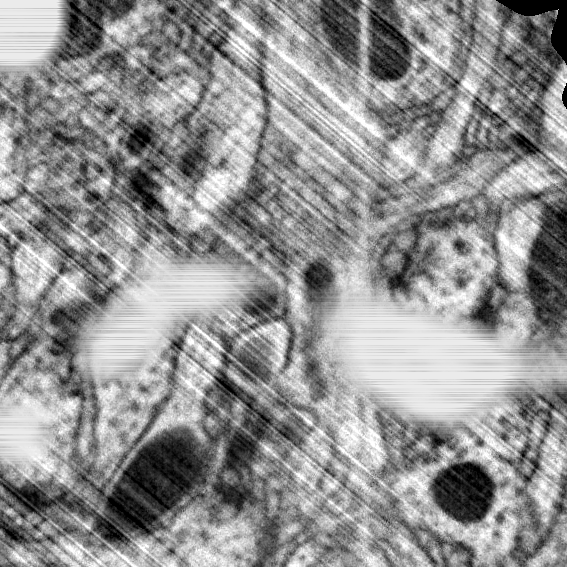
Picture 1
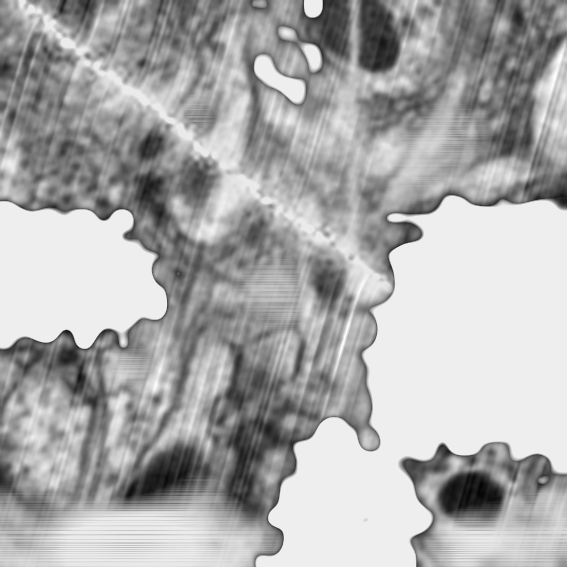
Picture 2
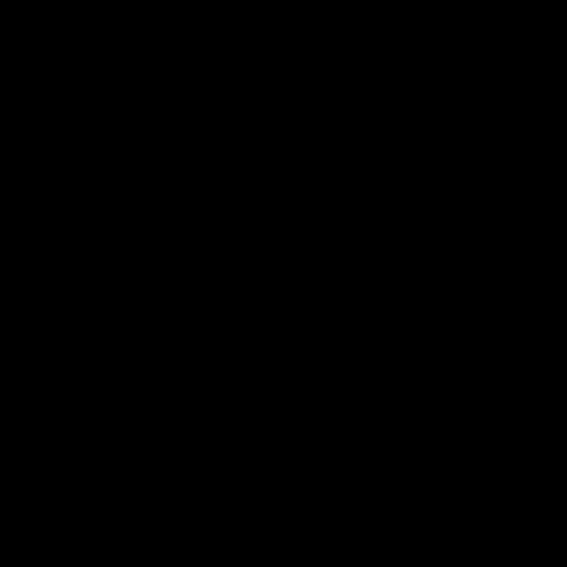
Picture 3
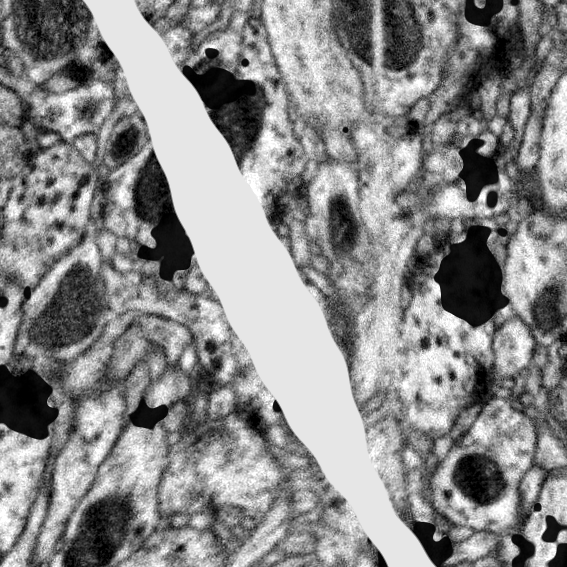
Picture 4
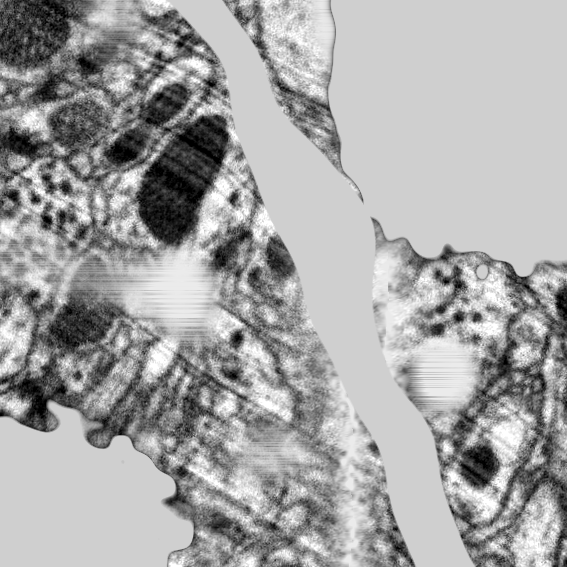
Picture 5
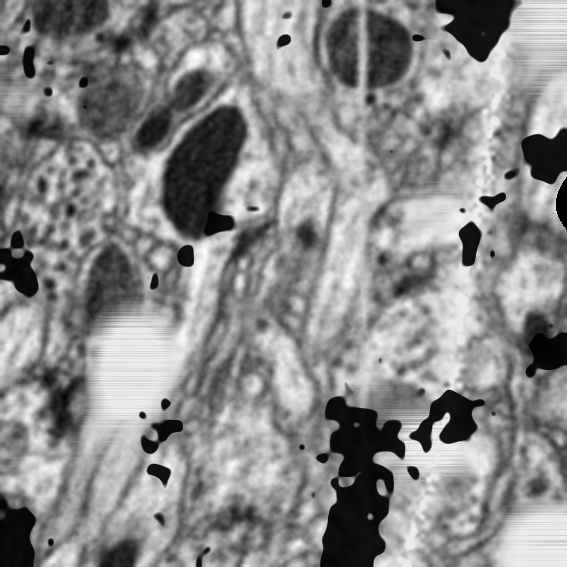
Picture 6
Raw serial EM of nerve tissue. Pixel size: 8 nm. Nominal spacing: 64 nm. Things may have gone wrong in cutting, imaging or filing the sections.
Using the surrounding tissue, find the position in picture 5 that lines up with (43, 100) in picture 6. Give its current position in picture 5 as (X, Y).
(9, 118)

